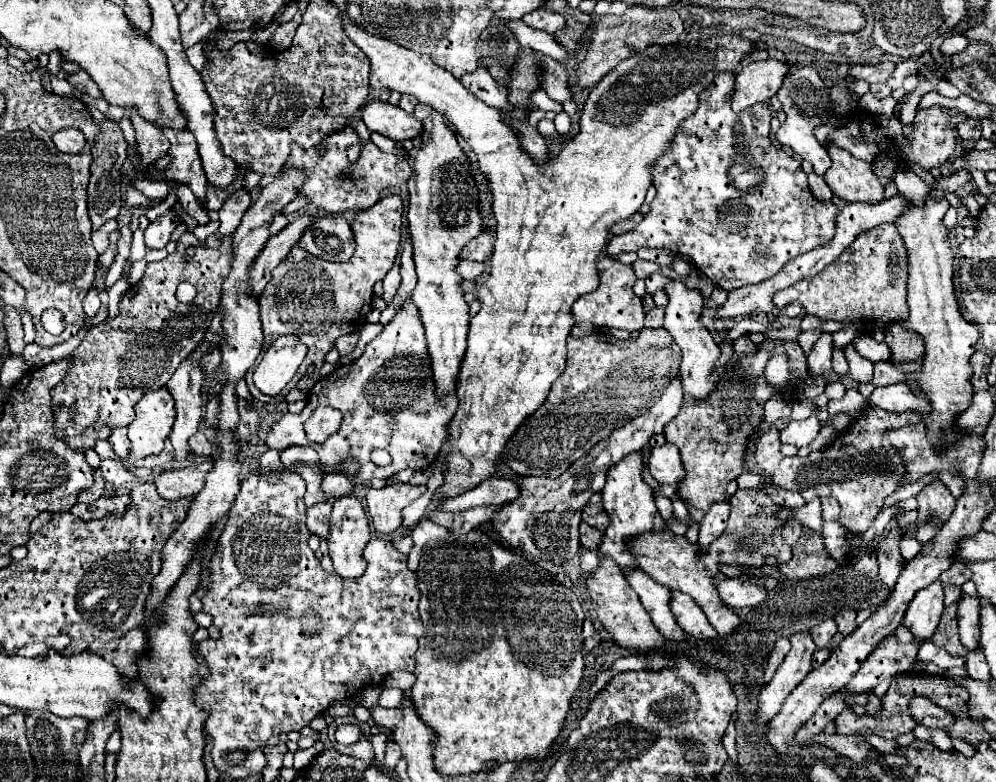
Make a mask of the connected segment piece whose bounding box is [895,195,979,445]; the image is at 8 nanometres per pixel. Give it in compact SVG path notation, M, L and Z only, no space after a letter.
M927 197L925 209L909 209L897 219L897 229L905 241L909 253L909 281L907 281L907 303L909 303L909 329L925 337L925 361L923 369L913 373L923 393L929 395L933 413L927 417L927 437L933 445L939 445L943 437L957 439L953 419L957 413L971 403L973 387L969 383L971 365L969 359L977 347L979 331L961 317L953 295L953 251L947 239L947 227L941 223L947 213L947 199Z

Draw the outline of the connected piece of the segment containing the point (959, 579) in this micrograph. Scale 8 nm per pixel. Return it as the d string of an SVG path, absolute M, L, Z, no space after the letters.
M957 561L957 563L953 563L953 565L949 567L949 571L945 571L939 579L941 579L945 585L949 585L949 583L953 583L953 585L963 585L965 581L971 579L971 577L969 577L969 567L967 567L965 563Z

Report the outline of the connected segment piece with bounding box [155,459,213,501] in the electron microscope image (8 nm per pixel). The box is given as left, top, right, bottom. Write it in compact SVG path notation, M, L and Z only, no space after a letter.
M207 459L201 465L165 471L155 477L155 487L157 487L159 495L169 501L173 501L173 499L177 501L181 497L191 497L205 487L205 477L207 477L209 469L213 469L213 459Z

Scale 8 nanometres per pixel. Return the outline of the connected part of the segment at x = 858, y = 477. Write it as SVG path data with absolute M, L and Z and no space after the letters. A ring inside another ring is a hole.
M867 407L867 411L851 423L853 437L839 437L825 451L813 451L807 457L785 457L780 451L780 432L777 427L765 431L753 449L753 459L759 471L773 479L775 485L781 489L797 491L805 497L805 501L813 497L833 495L841 505L841 519L839 523L853 535L865 533L867 527L873 523L883 499L891 495L899 479L903 475L901 457L897 457L895 449L889 447L889 441L881 437L885 429L897 429L907 423L917 423L921 419L919 413L889 413L877 407Z

